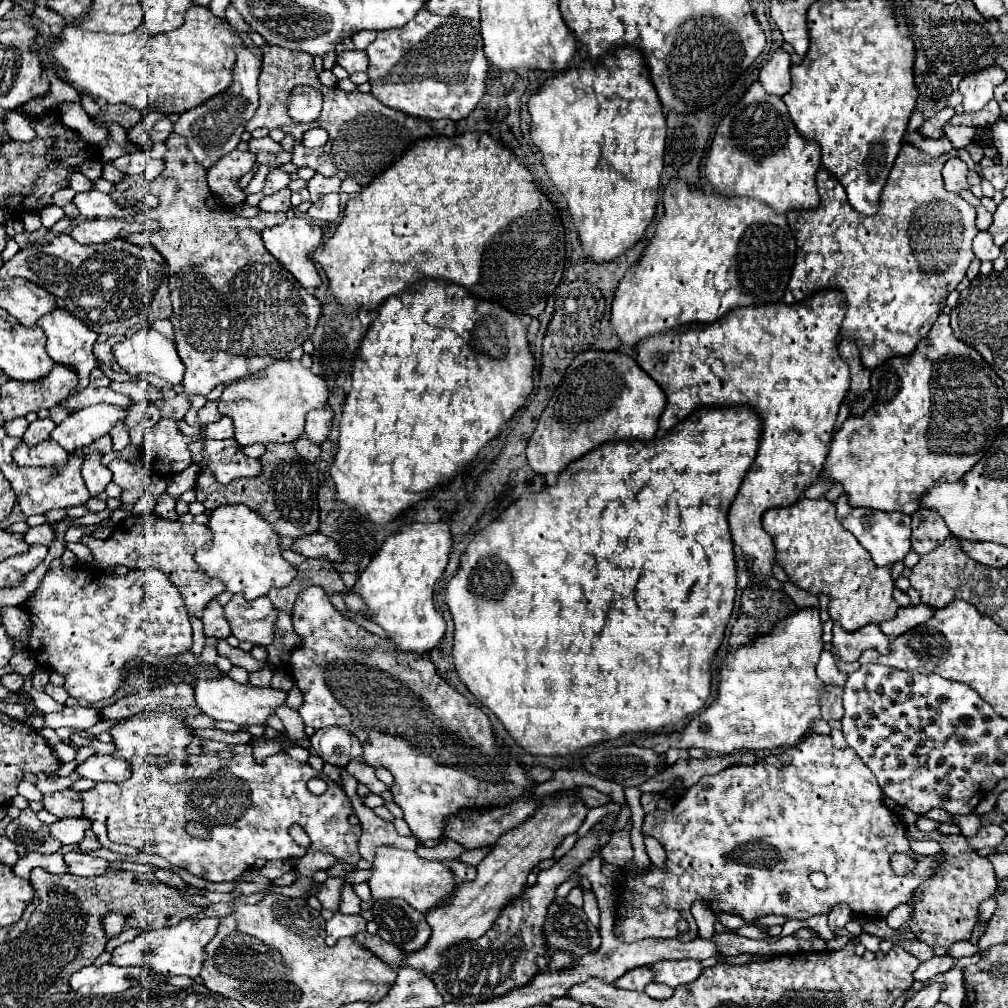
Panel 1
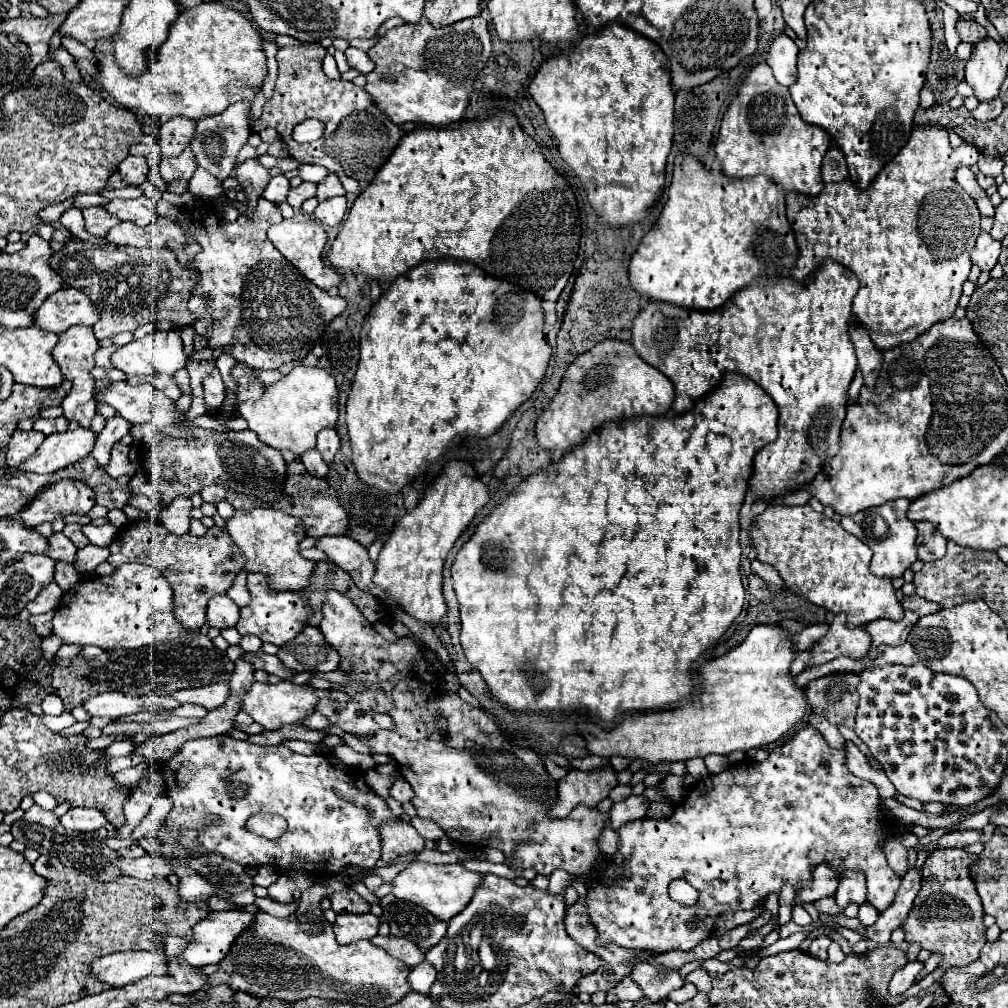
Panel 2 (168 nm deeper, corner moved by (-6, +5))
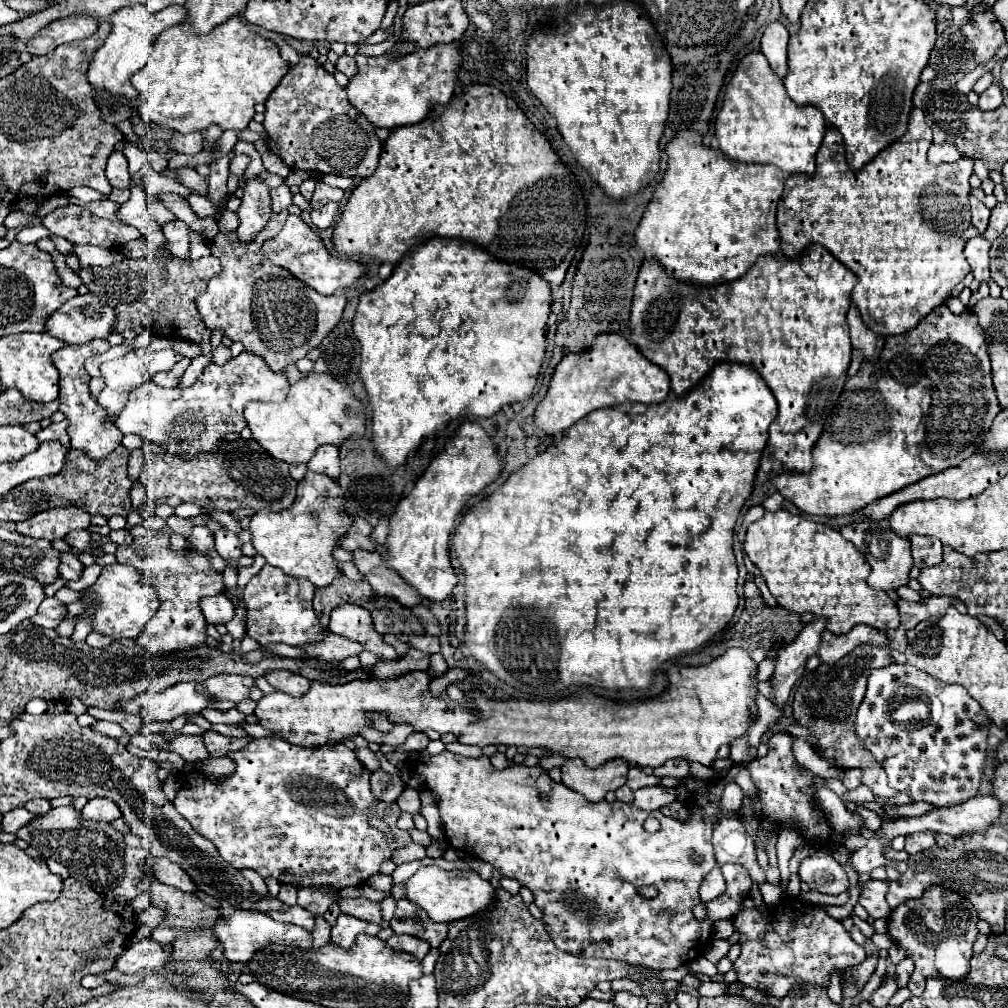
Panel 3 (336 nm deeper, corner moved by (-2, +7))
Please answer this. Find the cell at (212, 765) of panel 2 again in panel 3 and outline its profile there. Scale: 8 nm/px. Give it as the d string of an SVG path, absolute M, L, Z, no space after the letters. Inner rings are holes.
M278 736L274 738L262 738L262 740L252 740L246 748L238 750L238 752L228 752L226 754L234 764L236 764L236 770L234 774L226 776L226 778L214 778L210 774L204 774L204 772L198 772L198 770L186 770L184 772L184 786L180 788L180 792L176 794L174 798L174 808L192 824L192 828L202 834L204 838L208 838L214 846L218 846L222 858L232 864L234 868L252 868L256 870L260 876L272 876L276 878L280 884L296 884L298 888L302 886L332 886L334 890L340 890L344 886L360 886L364 884L370 876L378 874L380 872L380 864L392 856L392 850L400 848L400 846L406 846L410 842L410 834L406 830L398 830L396 826L396 820L400 816L400 808L396 802L388 804L388 802L376 802L376 798L372 796L370 792L370 770L366 770L354 756L354 752L350 748L346 748L344 744L336 744L336 746L318 746L318 748L302 748L302 746L294 746ZM376 806L376 814L390 826L390 830L394 832L394 840L386 840L384 832L372 828L364 816L364 812L368 808L374 808Z

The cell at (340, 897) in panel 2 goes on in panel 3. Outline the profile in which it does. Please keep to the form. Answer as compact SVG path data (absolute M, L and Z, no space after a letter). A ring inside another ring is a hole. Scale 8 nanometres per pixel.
M340 898L338 906L344 914L356 916L356 918L366 920L366 922L380 922L382 920L380 906L366 900L366 898Z

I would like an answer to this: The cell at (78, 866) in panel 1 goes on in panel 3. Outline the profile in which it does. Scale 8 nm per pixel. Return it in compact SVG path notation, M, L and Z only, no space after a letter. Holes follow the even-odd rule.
M156 860L154 866L154 876L158 882L166 884L166 886L174 886L174 888L180 888L184 892L194 892L194 882L190 880L190 876L174 862L170 860Z

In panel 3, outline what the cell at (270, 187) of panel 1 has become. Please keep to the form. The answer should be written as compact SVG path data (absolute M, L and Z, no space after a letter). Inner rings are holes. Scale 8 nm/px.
M286 184L270 190L270 206L272 206L272 210L276 210L276 212L280 210L280 212L282 212L282 210L286 210L290 204L292 204L292 194L290 194L290 190L288 190Z

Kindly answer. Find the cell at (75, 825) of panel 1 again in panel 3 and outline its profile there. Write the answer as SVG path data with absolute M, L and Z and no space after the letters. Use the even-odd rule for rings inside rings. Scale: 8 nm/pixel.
M92 798L86 802L86 806L82 808L82 818L84 820L96 820L96 822L112 822L116 818L120 818L120 810L114 802L104 800L104 798Z

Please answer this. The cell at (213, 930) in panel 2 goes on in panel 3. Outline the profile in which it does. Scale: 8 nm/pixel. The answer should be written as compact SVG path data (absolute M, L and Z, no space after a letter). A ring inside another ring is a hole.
M236 910L230 916L222 916L214 924L212 932L218 938L218 944L222 948L222 956L230 962L246 962L246 960L250 960L252 952L256 952L258 948L264 948L266 944L286 944L286 946L296 946L296 948L310 948L312 946L312 934L306 928L276 922L270 916L256 912L256 910Z

